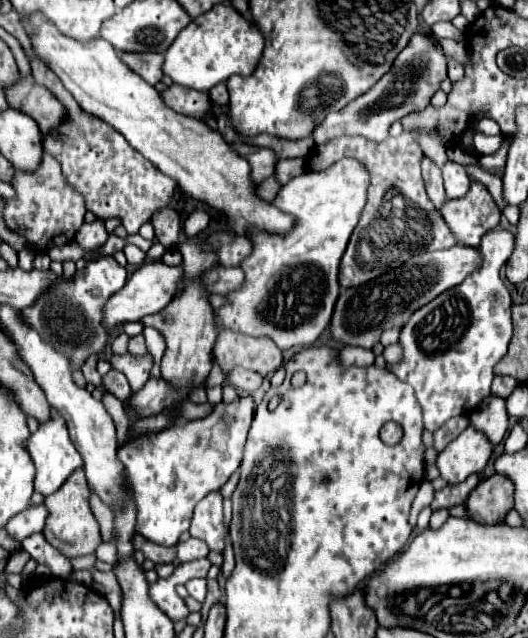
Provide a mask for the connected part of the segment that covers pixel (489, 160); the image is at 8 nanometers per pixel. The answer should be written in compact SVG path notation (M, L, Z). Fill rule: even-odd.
M502 143L502 147L496 153L480 157L480 163L484 167L504 167L506 165L506 153L508 153L508 143Z

